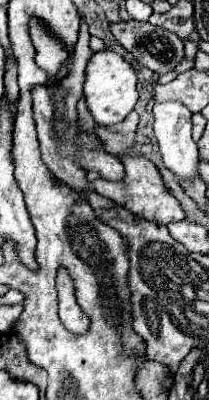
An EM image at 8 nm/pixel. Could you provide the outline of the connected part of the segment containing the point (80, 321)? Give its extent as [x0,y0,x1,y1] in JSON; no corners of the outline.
[58,270,90,334]

